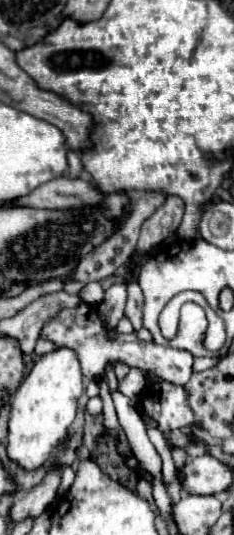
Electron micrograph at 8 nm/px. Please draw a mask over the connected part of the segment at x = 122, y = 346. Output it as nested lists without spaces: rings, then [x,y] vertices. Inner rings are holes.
[[[79,303],[79,307],[75,307],[75,309],[63,309],[57,317],[53,317],[43,327],[41,337],[57,343],[59,347],[73,349],[79,355],[83,375],[89,379],[103,375],[107,363],[119,363],[119,361],[127,363],[129,367],[139,367],[147,375],[157,375],[173,385],[185,385],[193,375],[193,355],[189,351],[161,347],[155,343],[145,343],[145,341],[139,341],[135,337],[135,333],[131,333],[131,335],[117,333],[115,337],[111,337],[103,327],[97,309],[89,307],[85,303]]]

